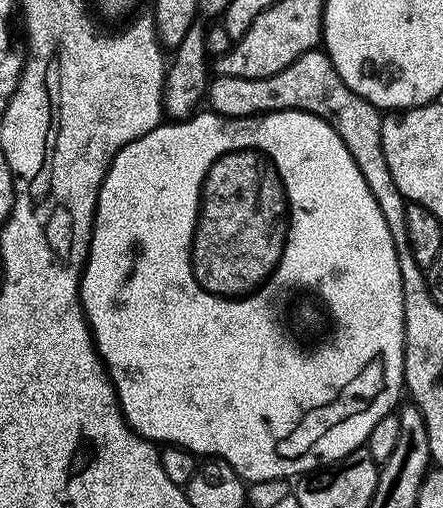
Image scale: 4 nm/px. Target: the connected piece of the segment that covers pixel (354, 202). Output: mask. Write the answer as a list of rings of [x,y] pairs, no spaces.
[[[281,109],[278,113],[262,113],[255,117],[221,117],[212,111],[201,112],[194,112],[188,119],[170,120],[168,122],[170,125],[168,123],[157,125],[139,139],[127,143],[114,155],[103,183],[99,187],[97,206],[93,212],[93,233],[89,236],[89,255],[85,258],[81,271],[79,290],[81,309],[89,320],[93,340],[97,342],[97,351],[105,362],[105,370],[109,372],[109,381],[117,391],[117,401],[121,405],[125,422],[139,436],[146,437],[154,443],[166,441],[169,445],[182,445],[193,453],[205,453],[201,455],[223,460],[249,483],[296,479],[302,473],[309,473],[312,469],[321,468],[322,465],[330,465],[332,461],[343,459],[348,453],[362,448],[368,442],[371,427],[375,427],[375,423],[379,423],[379,419],[383,419],[388,413],[394,412],[402,400],[400,397],[403,397],[405,383],[403,371],[405,324],[403,323],[403,283],[399,275],[399,259],[395,251],[395,243],[391,239],[387,219],[383,219],[383,211],[379,211],[379,203],[375,203],[375,195],[371,195],[363,175],[359,175],[359,167],[355,167],[347,147],[323,119],[310,113],[300,113],[297,109]]]

